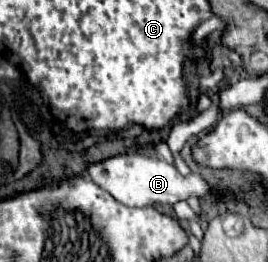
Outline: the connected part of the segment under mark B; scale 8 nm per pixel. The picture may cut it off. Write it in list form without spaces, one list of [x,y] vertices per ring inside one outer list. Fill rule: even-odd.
[[[126,153],[102,163],[94,163],[88,167],[90,179],[106,189],[116,201],[128,207],[150,207],[150,205],[174,205],[178,201],[188,201],[190,197],[200,203],[214,195],[212,183],[202,179],[198,173],[182,175],[172,163],[166,163],[158,157],[142,155],[142,153]]]

